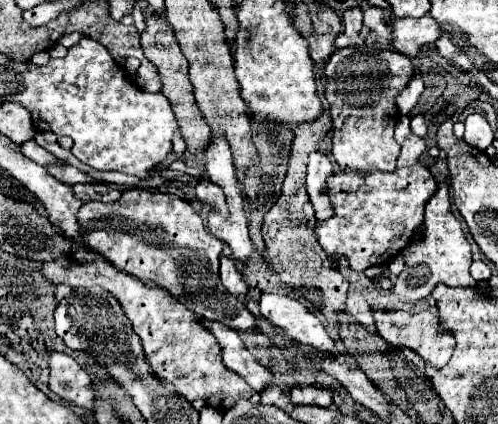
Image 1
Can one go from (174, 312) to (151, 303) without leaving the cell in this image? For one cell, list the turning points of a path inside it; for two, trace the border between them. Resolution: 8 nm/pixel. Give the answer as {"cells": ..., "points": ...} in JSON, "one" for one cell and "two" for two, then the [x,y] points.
{"cells":"one","points":[[160,314]]}

